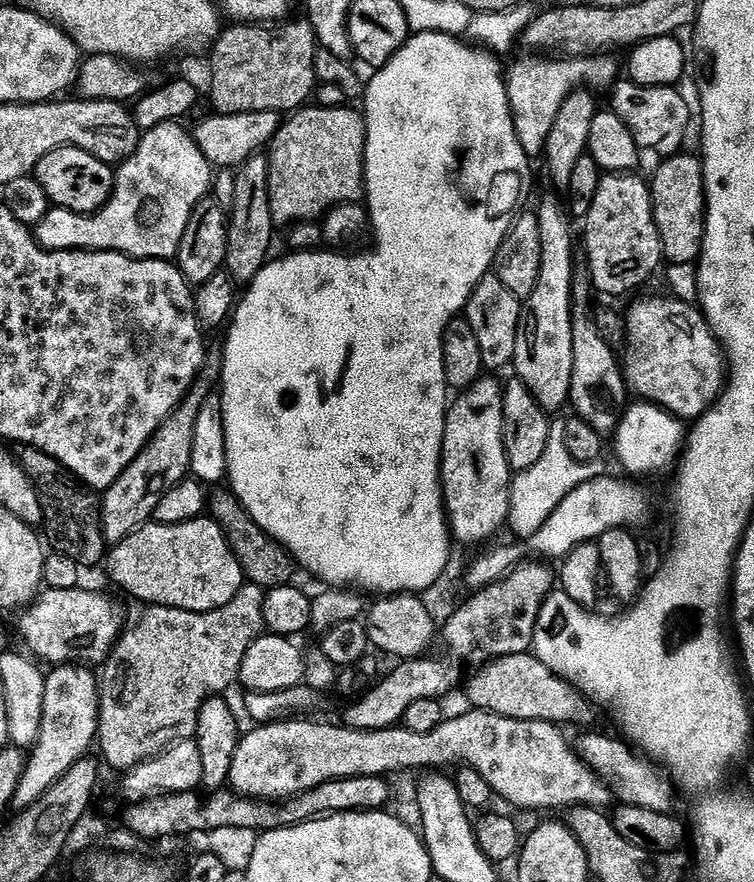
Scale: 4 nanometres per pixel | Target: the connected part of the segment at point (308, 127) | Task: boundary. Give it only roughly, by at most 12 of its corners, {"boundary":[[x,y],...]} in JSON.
{"boundary":[[305,106],[268,157],[273,225],[364,191],[363,115]]}

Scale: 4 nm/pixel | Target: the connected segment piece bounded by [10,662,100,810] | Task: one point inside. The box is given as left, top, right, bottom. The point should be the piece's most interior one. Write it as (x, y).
(70, 724)

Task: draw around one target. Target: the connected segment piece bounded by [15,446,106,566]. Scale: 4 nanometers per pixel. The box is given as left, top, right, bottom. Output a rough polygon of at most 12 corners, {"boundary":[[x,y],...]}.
{"boundary":[[53,456],[16,459],[42,506],[43,535],[81,566],[105,559],[101,501]]}

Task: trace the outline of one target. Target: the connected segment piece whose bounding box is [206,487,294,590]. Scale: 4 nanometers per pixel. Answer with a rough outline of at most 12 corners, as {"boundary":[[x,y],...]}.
{"boundary":[[227,487],[209,495],[210,518],[265,590],[293,583],[294,561]]}

